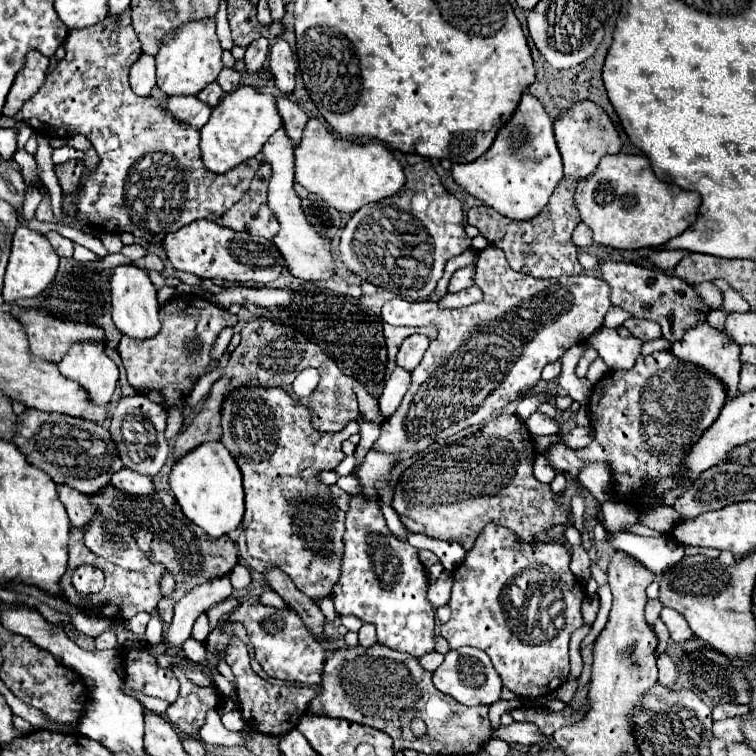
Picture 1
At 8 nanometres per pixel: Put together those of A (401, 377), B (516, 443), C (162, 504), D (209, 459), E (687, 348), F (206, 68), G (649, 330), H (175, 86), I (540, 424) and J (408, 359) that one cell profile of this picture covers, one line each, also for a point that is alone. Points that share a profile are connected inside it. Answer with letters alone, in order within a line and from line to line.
A
B
C
D
E
F H
G
I
J

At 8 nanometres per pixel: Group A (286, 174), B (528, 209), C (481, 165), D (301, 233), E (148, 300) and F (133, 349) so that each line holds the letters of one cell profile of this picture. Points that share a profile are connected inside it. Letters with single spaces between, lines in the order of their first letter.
A D
B C
E
F

